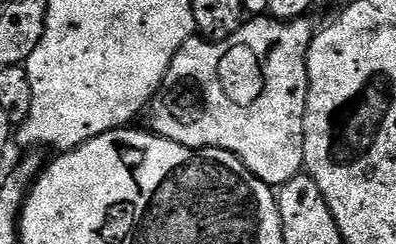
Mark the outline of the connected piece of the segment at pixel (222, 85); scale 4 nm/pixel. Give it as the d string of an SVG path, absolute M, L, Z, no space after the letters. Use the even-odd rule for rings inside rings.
M255 16L250 20L244 21L243 27L233 36L229 36L223 42L208 42L198 36L191 37L185 45L173 56L173 64L169 64L169 72L165 76L163 86L166 87L162 92L155 95L151 100L149 115L151 114L150 129L158 134L160 138L168 138L177 144L187 146L190 150L228 150L230 154L236 154L263 183L272 188L284 186L293 176L304 173L303 164L303 125L305 124L305 112L307 111L307 53L311 47L311 40L315 37L316 27L311 27L310 17L293 18L290 22L281 22L278 18L270 16ZM191 82L199 85L199 90L203 93L203 111L191 122Z

